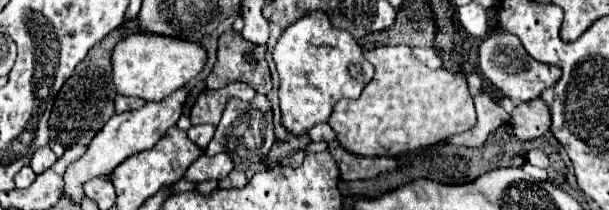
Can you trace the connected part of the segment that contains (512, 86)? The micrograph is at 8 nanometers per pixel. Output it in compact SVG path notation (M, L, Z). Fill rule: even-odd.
M492 30L484 38L484 42L480 46L480 70L496 88L500 88L504 92L504 96L508 96L512 100L520 100L520 102L538 98L538 94L544 88L552 86L562 74L558 66L540 64L538 60L530 58L530 54L526 54L520 38L510 32L502 32L502 30Z

